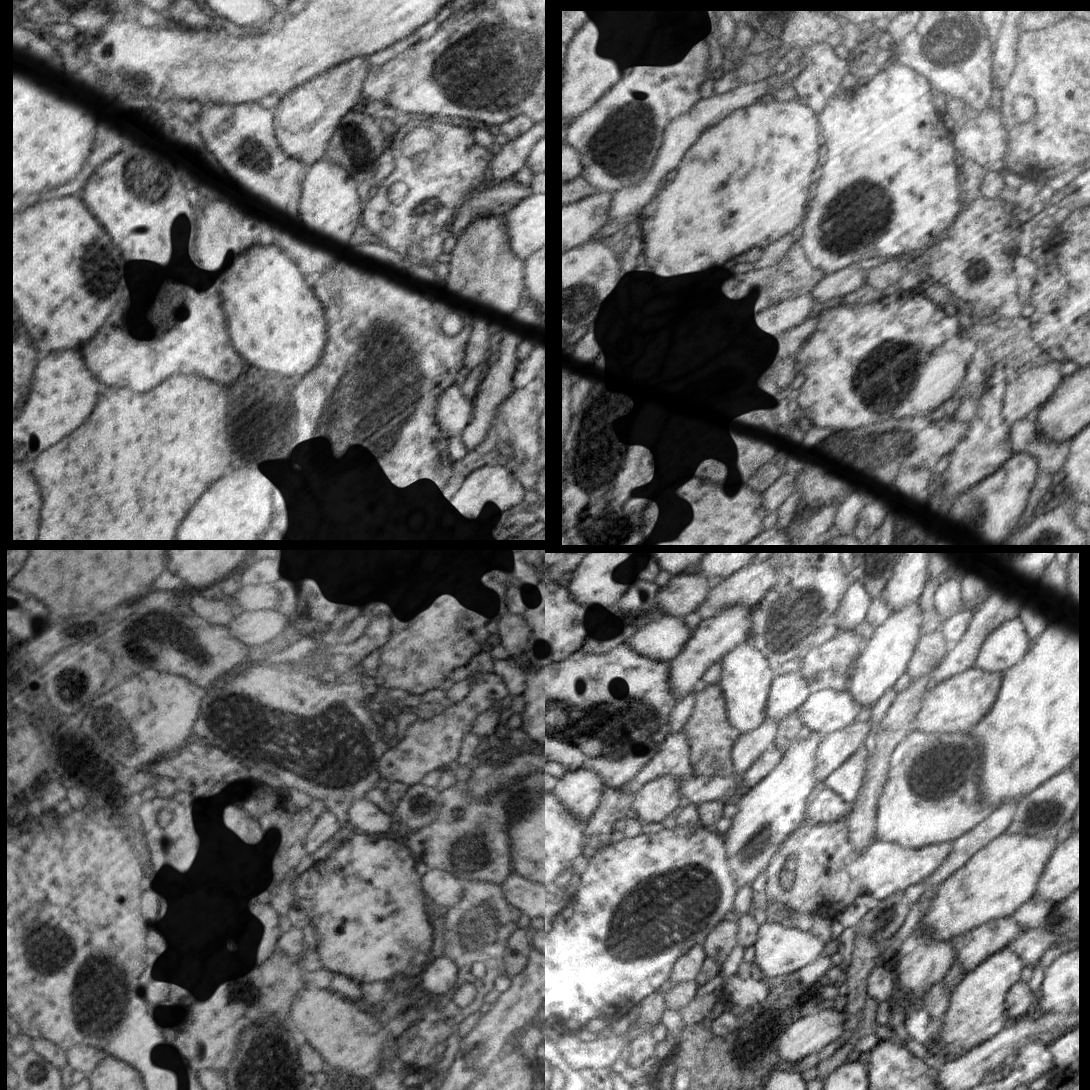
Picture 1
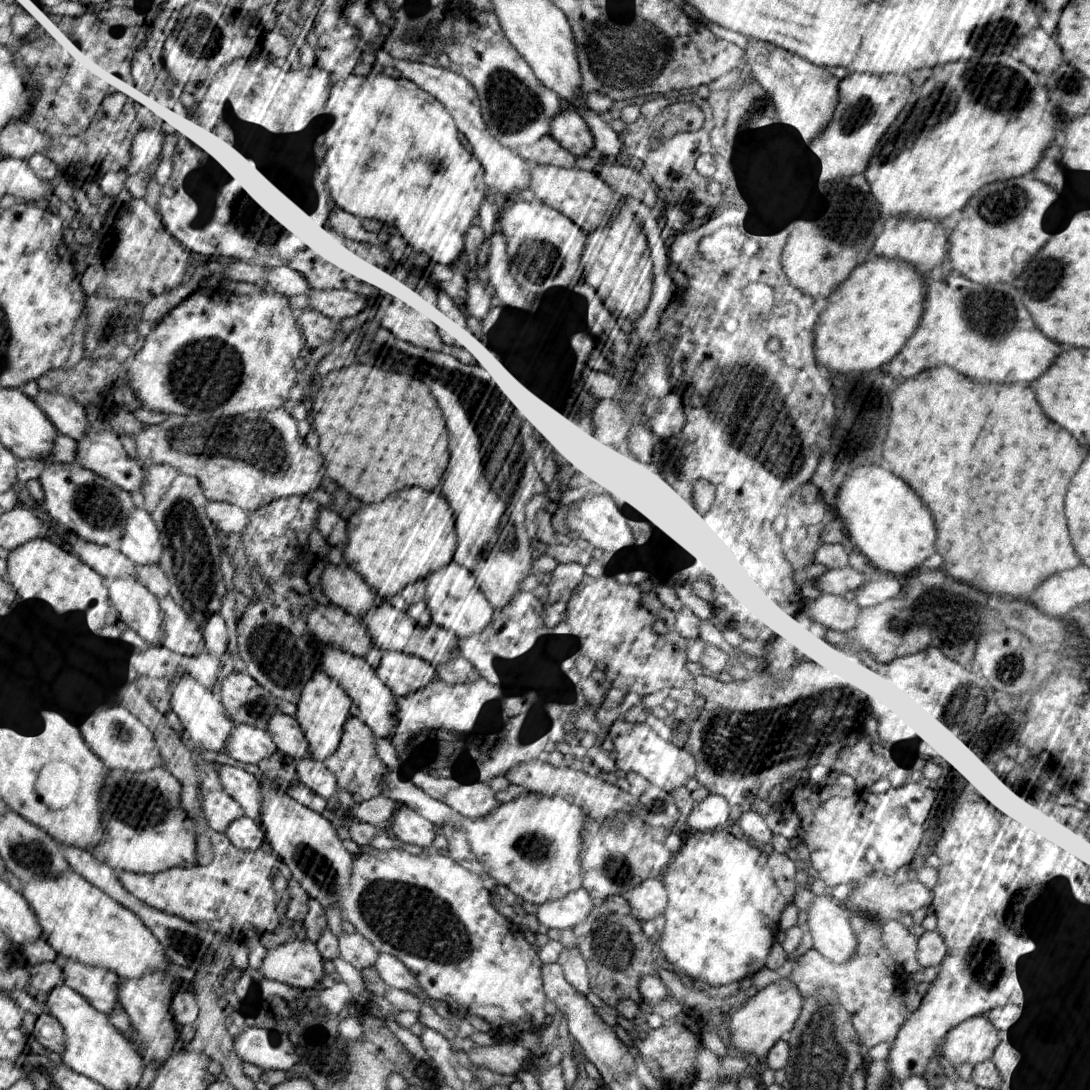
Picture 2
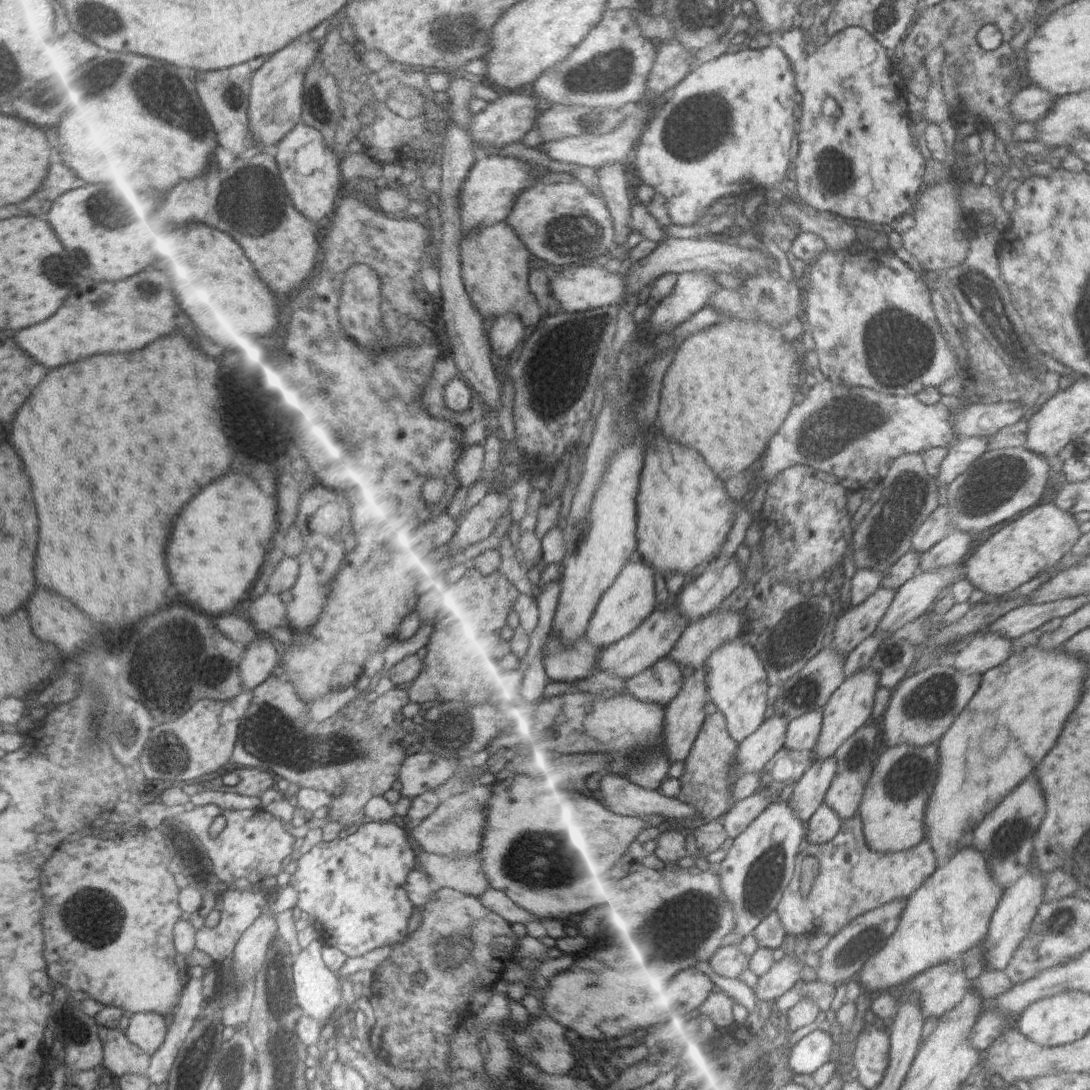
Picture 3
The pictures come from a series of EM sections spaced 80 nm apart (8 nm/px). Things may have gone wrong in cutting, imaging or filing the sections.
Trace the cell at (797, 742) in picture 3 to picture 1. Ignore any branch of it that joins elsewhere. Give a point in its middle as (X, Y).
(824, 712)

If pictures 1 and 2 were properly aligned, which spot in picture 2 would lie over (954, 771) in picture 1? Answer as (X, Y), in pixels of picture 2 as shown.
(116, 801)

